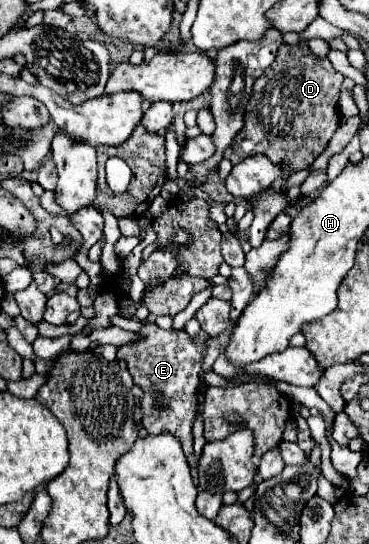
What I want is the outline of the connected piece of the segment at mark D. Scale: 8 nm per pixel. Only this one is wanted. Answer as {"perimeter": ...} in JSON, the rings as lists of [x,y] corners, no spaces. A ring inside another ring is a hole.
{"perimeter":[[[306,43],[280,45],[276,61],[256,79],[246,105],[244,129],[240,133],[246,141],[252,141],[252,153],[262,153],[290,171],[312,165],[340,123],[336,105],[342,81],[344,75],[328,59],[312,57]],[[316,141],[320,141],[320,147],[316,147]]]}

